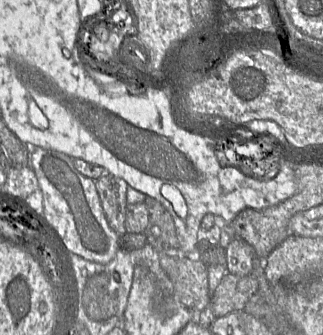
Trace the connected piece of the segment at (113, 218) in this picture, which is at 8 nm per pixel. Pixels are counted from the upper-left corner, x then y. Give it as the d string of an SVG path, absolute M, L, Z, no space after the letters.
M112 174L95 180L101 206L111 229L123 236L126 231L127 182Z

